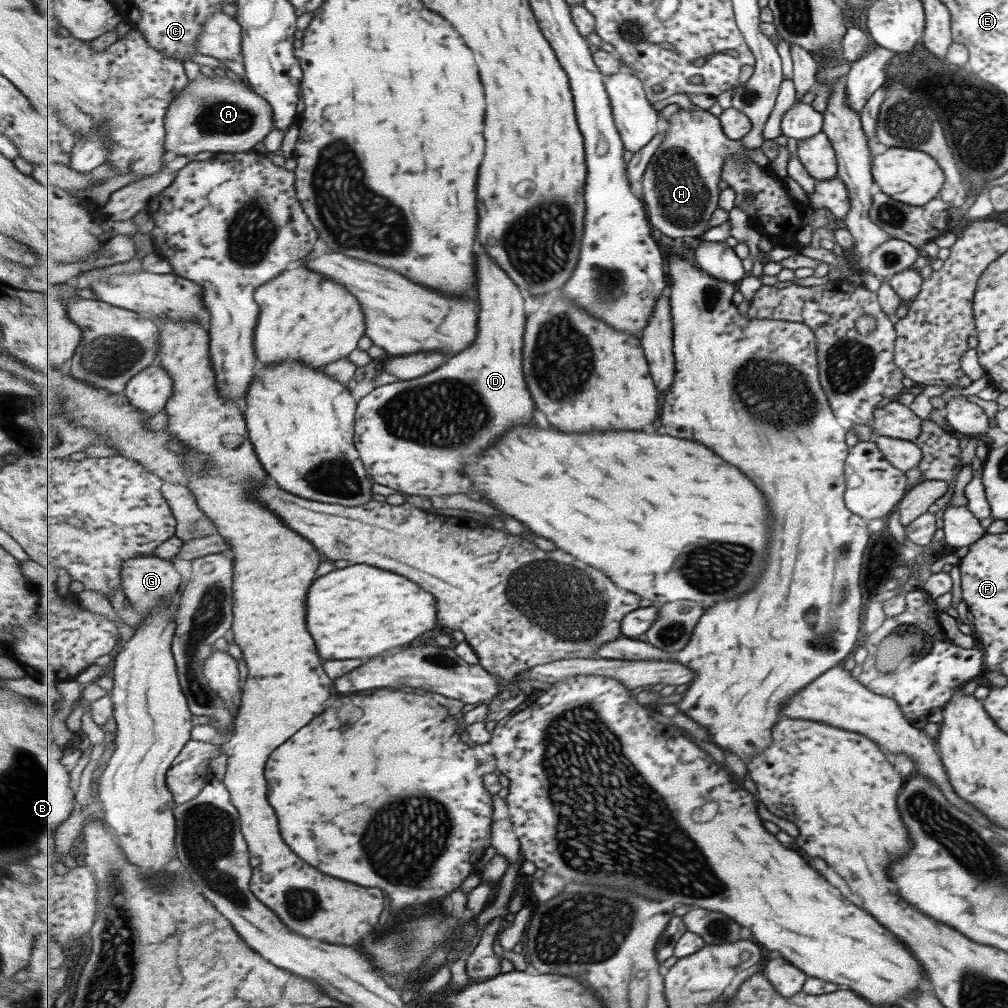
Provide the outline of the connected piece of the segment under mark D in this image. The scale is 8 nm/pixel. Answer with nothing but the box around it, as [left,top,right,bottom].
[356,256,535,496]

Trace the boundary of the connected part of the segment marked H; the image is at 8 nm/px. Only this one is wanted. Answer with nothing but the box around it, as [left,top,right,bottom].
[643,109,768,238]

